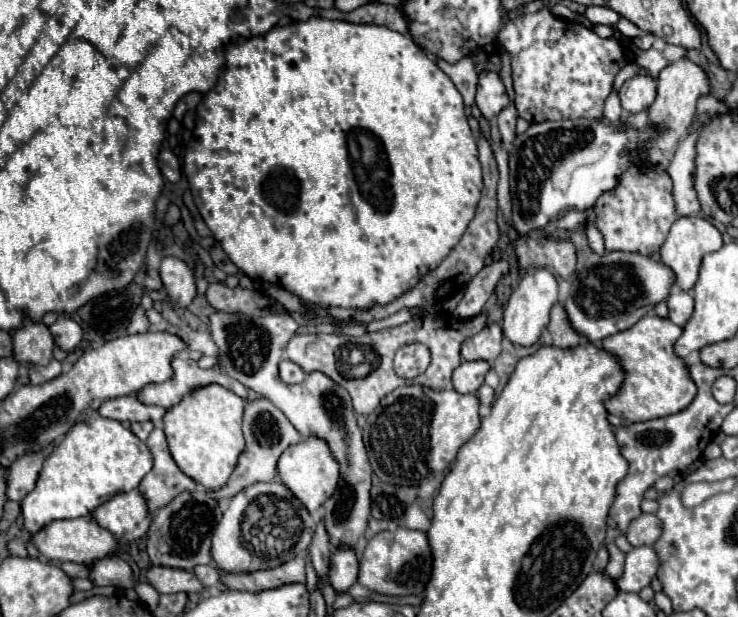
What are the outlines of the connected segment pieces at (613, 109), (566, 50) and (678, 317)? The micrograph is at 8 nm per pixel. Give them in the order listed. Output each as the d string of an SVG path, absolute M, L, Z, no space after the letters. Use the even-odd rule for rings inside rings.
M613 91L609 95L609 99L605 101L605 117L609 121L617 121L621 117L621 113L623 113L623 107L619 103L619 95L617 95L617 91Z
M549 9L507 21L499 43L511 53L515 105L519 117L529 123L603 117L603 101L613 89L615 75L627 63L619 41L601 39L577 21L555 17Z
M673 291L667 299L669 305L669 319L679 325L685 327L685 323L689 321L689 317L693 315L695 309L695 301L687 291Z

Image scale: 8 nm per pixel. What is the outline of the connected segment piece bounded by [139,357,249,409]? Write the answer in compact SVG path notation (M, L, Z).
M175 357L173 371L175 371L175 375L171 379L167 379L165 383L151 383L151 385L143 387L139 393L139 401L147 403L147 405L161 405L161 407L169 409L169 407L177 405L183 397L187 397L191 391L211 385L211 383L217 383L247 401L247 395L249 395L247 387L243 387L237 379L231 379L229 375L223 375L217 369L201 369L191 359Z

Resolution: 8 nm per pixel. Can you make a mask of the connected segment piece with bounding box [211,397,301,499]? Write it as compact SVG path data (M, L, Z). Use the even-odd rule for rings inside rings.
M255 399L255 401L247 401L245 405L245 415L243 415L243 435L245 435L245 451L241 453L239 465L235 467L229 483L219 489L219 491L211 491L211 497L221 499L221 497L233 497L235 493L239 493L241 489L259 483L259 481L273 481L277 477L277 459L279 455L293 443L301 441L299 431L293 427L293 423L283 415L283 411L279 411L269 399Z

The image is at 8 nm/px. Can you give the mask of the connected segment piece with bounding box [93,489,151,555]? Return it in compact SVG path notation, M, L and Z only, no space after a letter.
M141 491L119 493L93 511L95 521L111 531L119 543L127 543L131 555L137 553L135 541L143 537L151 525L151 513Z

